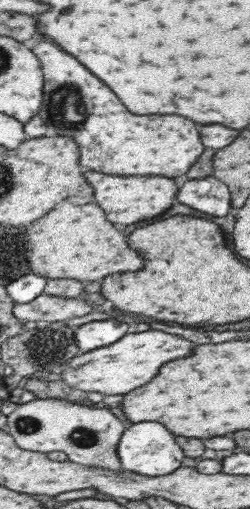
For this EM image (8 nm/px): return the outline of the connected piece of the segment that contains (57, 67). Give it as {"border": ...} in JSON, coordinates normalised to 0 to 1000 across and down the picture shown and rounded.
{"border":[[[172,79],[128,100],[152,110],[176,145],[176,200],[152,226],[208,263],[276,269],[308,279],[324,326],[364,326],[356,334],[452,346],[732,350],[788,318],[788,310],[800,310],[812,283],[764,236],[740,236],[724,228],[540,228],[484,204],[484,196],[468,196],[468,189],[420,165],[404,165],[404,157],[356,145],[356,138],[340,138],[292,110],[268,110],[268,102],[252,102],[220,86]]]}

